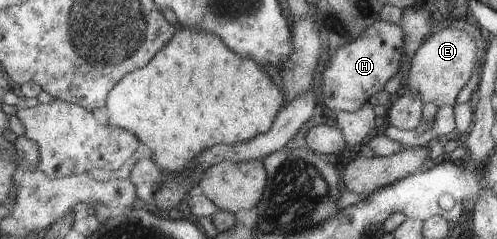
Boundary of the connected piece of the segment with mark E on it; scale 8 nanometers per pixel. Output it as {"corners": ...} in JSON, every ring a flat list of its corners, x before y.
{"corners":[[459,23,439,25,411,57,405,87,417,92,423,103,433,103,438,108,454,107,456,93,462,89,474,69,474,51,474,39,464,33]]}

